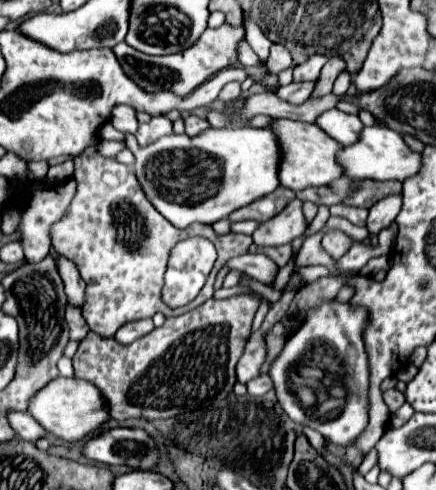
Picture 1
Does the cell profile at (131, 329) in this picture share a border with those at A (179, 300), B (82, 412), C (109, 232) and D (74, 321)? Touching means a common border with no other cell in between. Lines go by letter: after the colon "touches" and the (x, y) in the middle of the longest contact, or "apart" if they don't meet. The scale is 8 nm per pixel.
A: apart
B: apart
C: touches (131, 321)
D: apart

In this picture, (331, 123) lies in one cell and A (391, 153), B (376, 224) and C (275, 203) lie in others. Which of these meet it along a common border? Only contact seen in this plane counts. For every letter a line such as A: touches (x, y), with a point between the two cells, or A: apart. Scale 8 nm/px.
A: touches (356, 139)
B: apart
C: apart

